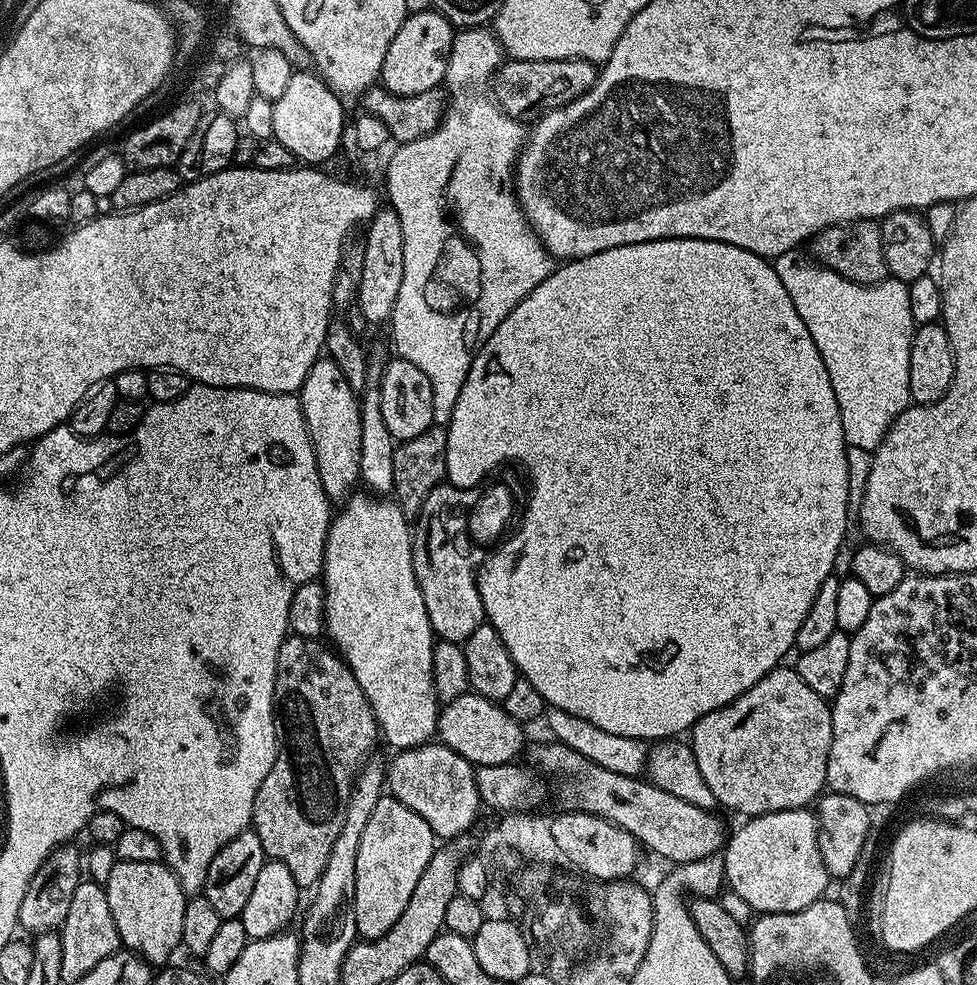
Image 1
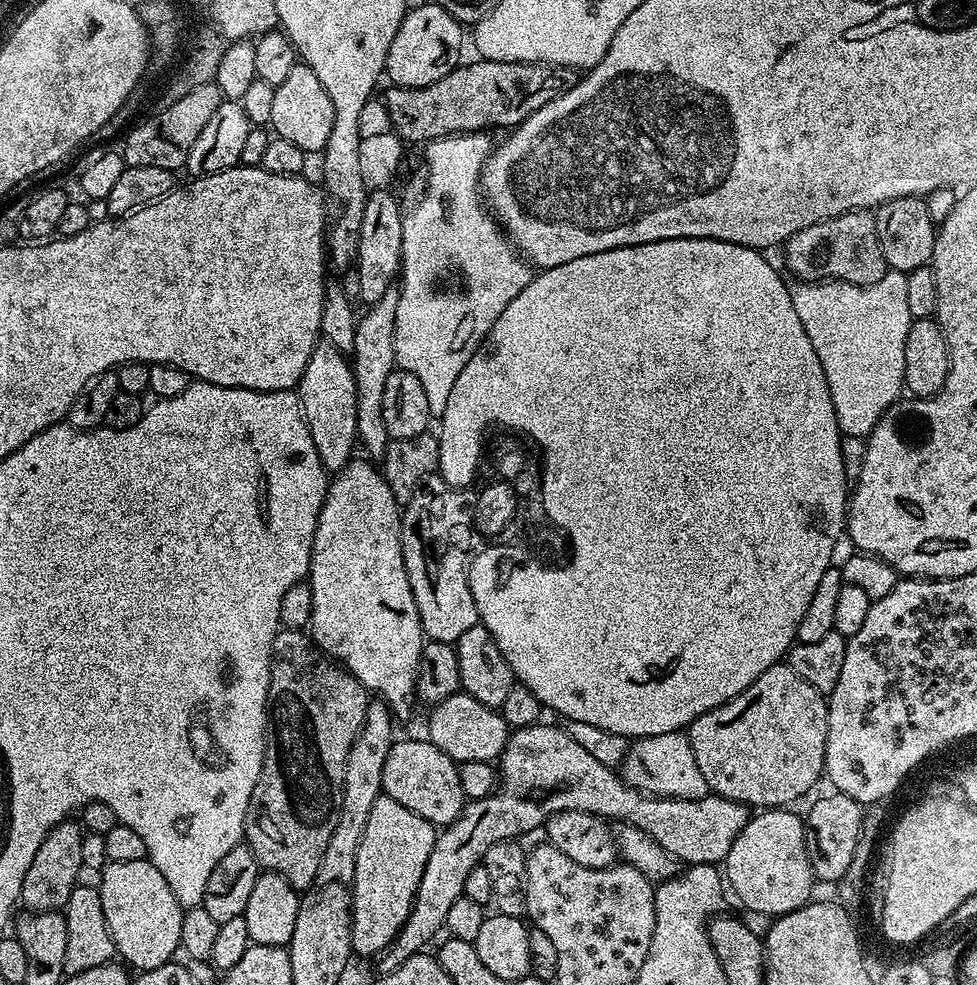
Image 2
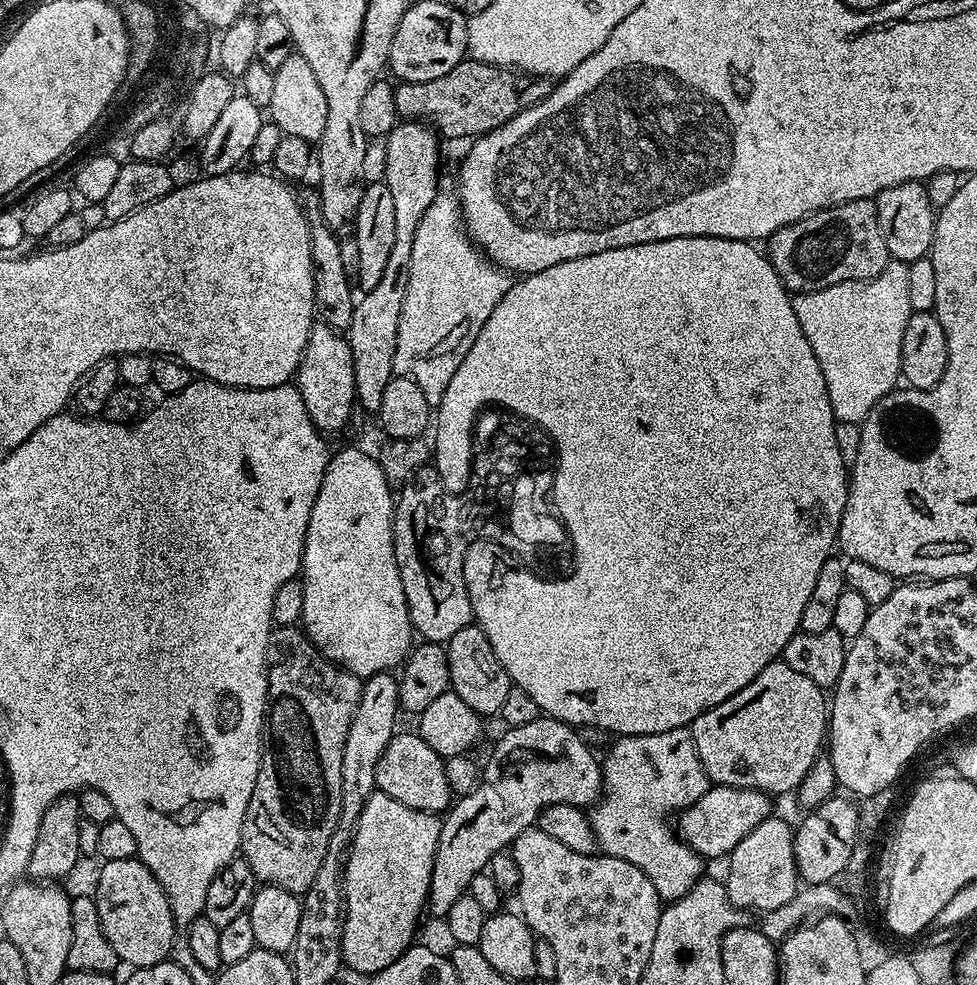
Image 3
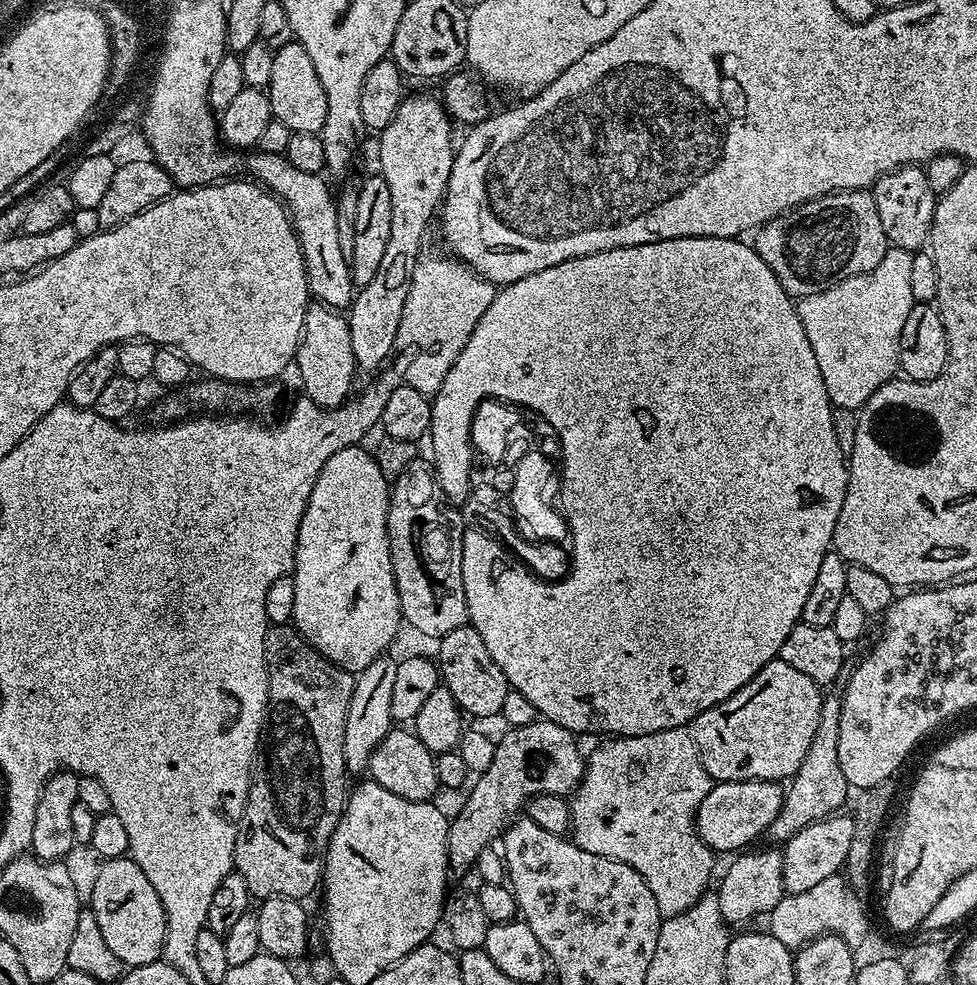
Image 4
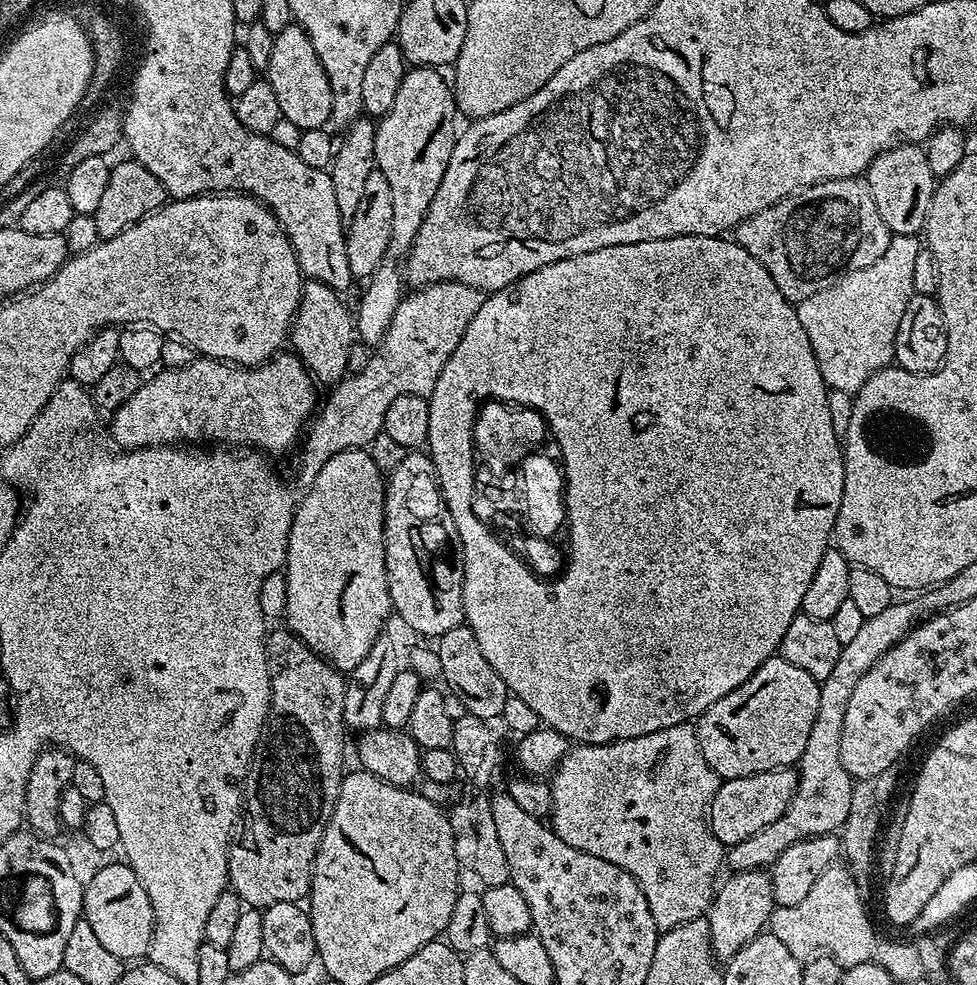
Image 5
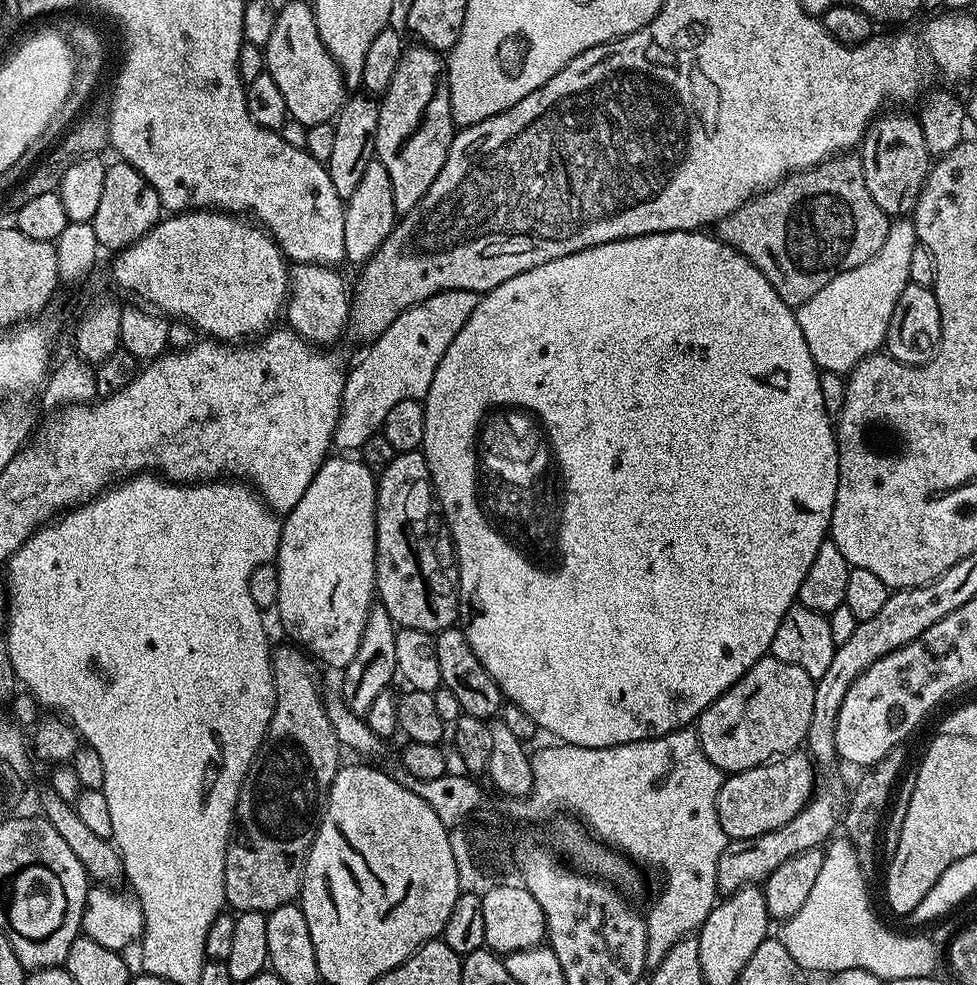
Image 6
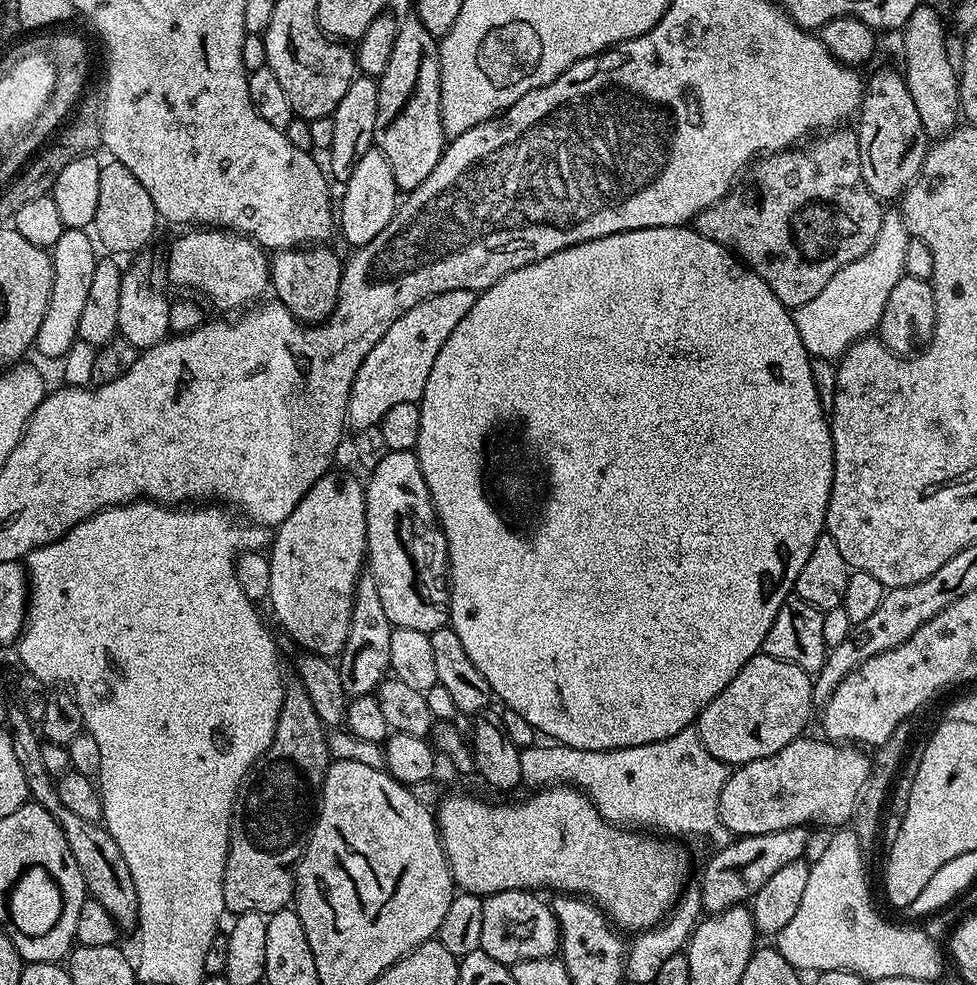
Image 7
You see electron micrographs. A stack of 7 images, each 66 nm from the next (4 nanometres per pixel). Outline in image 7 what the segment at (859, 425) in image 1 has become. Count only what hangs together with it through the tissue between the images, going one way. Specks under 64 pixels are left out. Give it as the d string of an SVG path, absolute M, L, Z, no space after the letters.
M885 211L882 230L878 230L874 246L870 246L862 258L854 258L854 262L842 266L810 302L794 309L792 321L798 326L798 338L802 338L802 346L806 346L809 357L839 361L850 345L871 337L879 329L886 298L890 298L890 290L904 277L909 239L908 221L902 218L900 211Z

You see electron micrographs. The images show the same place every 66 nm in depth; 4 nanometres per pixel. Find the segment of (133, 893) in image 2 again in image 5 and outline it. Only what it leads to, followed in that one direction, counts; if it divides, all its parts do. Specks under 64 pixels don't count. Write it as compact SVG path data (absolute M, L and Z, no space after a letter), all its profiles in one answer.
M127 862L119 863L102 865L89 880L86 880L82 919L90 922L95 936L106 950L110 950L110 954L114 954L114 958L136 962L147 957L156 933L154 906L138 874L134 874Z

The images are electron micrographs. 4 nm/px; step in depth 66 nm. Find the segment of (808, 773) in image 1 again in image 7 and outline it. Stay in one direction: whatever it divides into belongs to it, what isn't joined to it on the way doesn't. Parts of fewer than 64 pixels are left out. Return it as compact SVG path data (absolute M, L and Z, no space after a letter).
M758 654L750 658L750 662L746 662L746 666L738 670L736 677L700 711L694 727L700 733L706 750L710 750L710 754L714 754L714 758L718 758L723 764L739 766L762 758L770 758L778 754L782 746L805 735L804 727L807 726L808 719L814 711L812 681L813 677L798 666Z

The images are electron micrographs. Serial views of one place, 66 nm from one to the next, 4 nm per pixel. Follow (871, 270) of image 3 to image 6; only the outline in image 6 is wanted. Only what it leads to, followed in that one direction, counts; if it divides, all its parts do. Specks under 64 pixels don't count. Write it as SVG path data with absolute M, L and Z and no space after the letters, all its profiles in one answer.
M837 154L815 168L793 171L767 192L753 196L738 206L738 210L717 222L714 232L723 244L729 244L755 268L762 270L778 298L795 310L814 298L814 294L818 294L818 290L838 274L854 270L854 266L862 266L862 262L874 258L874 254L882 250L882 242L886 242L889 223L890 217L881 210L878 202L874 202L874 198L870 198L870 190L866 190L859 155Z

